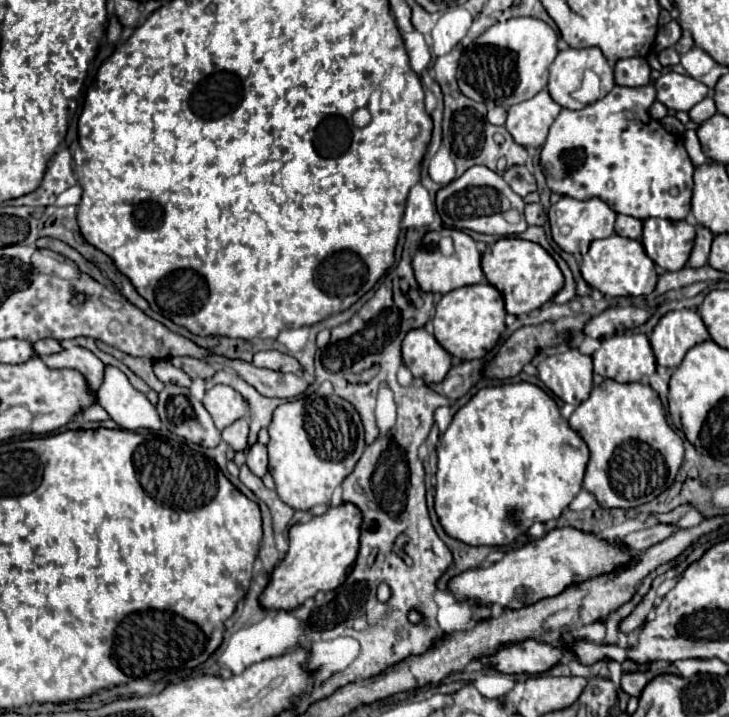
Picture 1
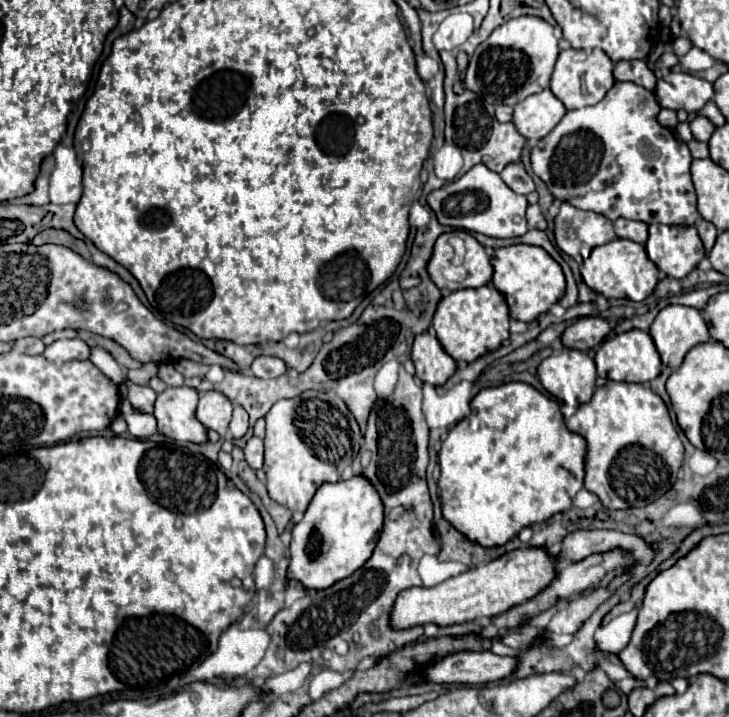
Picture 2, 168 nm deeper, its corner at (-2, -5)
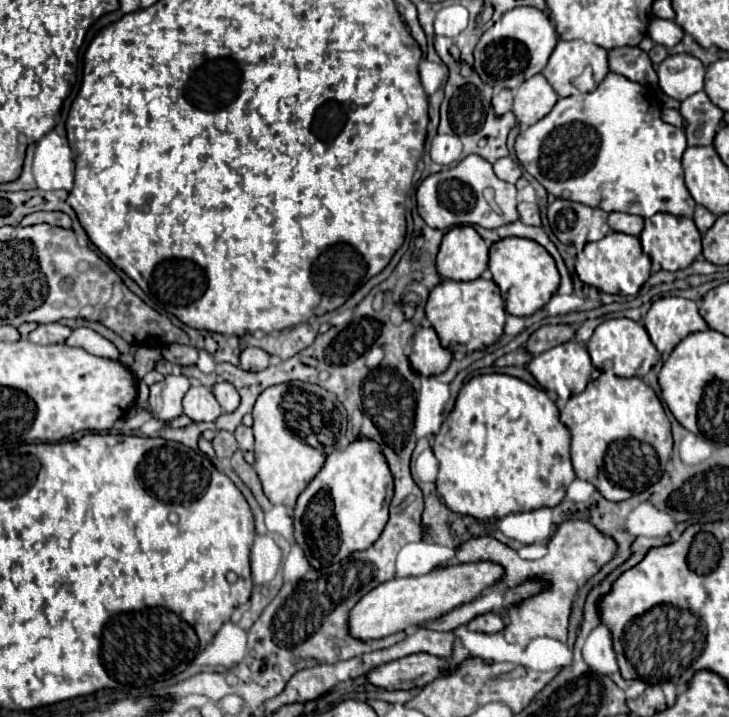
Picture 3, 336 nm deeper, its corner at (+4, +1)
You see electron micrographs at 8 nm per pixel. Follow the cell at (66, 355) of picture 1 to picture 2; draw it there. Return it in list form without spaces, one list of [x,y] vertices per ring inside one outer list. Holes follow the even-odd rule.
[[[57,340],[47,350],[43,356],[55,364],[65,364],[71,360],[89,360],[91,348],[83,340]]]

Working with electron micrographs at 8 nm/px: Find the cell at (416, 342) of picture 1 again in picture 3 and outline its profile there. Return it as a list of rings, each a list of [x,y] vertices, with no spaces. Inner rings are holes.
[[[421,326],[413,336],[413,352],[409,360],[417,374],[437,376],[449,368],[453,354],[439,344],[439,338],[431,326]]]

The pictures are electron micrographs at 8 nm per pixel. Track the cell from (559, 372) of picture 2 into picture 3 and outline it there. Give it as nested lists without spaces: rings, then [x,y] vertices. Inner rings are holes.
[[[569,340],[565,344],[559,344],[539,356],[535,356],[527,370],[533,374],[533,378],[539,382],[541,388],[545,388],[547,392],[555,392],[557,394],[556,405],[559,410],[562,410],[569,396],[573,394],[579,394],[581,390],[585,390],[587,382],[589,382],[589,374],[593,370],[593,364],[591,364],[591,358],[589,358],[589,352],[583,344],[575,342],[575,340]]]

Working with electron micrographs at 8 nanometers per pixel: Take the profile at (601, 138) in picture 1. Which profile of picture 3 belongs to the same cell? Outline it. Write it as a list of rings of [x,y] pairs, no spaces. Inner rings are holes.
[[[609,72],[593,92],[559,98],[545,118],[521,130],[515,140],[515,154],[521,166],[535,176],[549,194],[605,212],[627,212],[643,218],[657,212],[673,216],[693,214],[697,204],[683,182],[681,166],[685,148],[685,132],[661,120],[661,104],[655,92],[615,72]]]

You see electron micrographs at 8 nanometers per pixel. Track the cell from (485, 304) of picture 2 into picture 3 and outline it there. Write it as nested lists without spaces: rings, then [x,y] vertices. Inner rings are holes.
[[[477,278],[471,282],[439,282],[429,294],[425,312],[427,320],[431,322],[441,340],[441,346],[451,352],[467,354],[475,350],[485,350],[501,338],[505,326],[505,302],[501,298],[499,286],[493,280],[485,278]]]

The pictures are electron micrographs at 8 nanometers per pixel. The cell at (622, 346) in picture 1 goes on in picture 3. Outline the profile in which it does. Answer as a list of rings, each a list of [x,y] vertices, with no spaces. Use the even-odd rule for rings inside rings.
[[[615,318],[599,324],[587,342],[587,350],[597,370],[611,372],[623,378],[629,378],[629,376],[643,378],[659,360],[659,352],[653,346],[653,342],[649,342],[649,334],[645,334],[645,326],[629,318]]]

